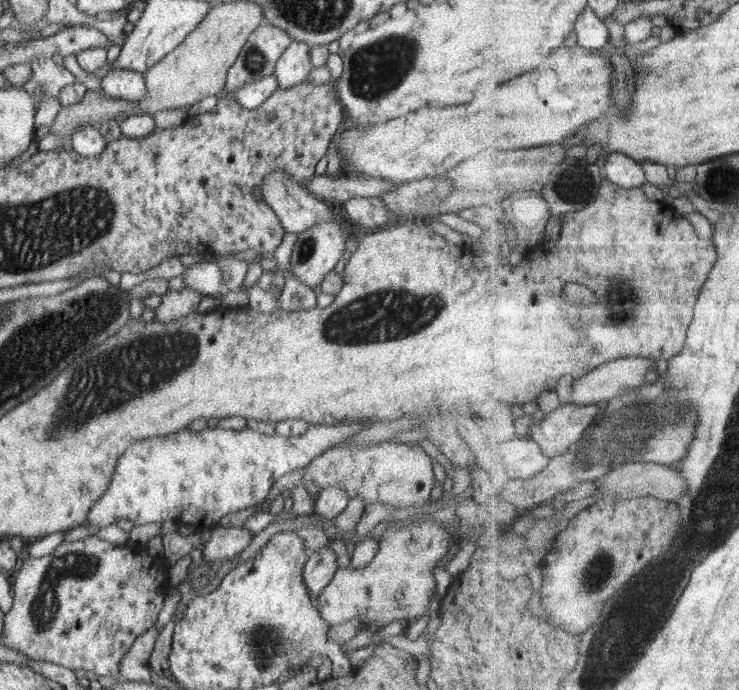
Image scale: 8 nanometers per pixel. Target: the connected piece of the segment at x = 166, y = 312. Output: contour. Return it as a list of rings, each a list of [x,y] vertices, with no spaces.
[[[186,286],[178,291],[168,290],[155,310],[155,318],[160,322],[183,319],[187,314],[196,312],[201,295],[204,294]]]

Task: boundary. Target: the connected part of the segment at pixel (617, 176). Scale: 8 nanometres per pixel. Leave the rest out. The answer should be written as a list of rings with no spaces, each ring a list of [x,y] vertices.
[[[612,152],[607,156],[606,178],[620,186],[624,192],[628,188],[644,186],[649,181],[645,166],[625,152]]]

